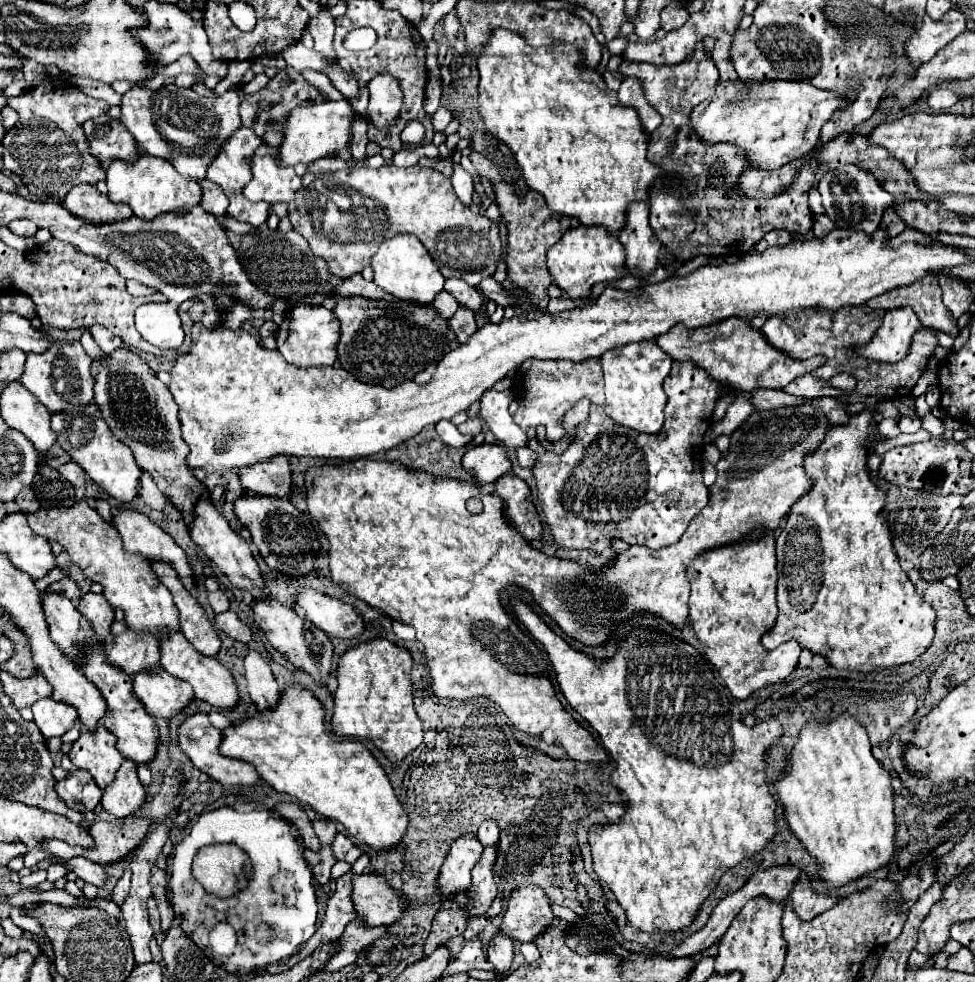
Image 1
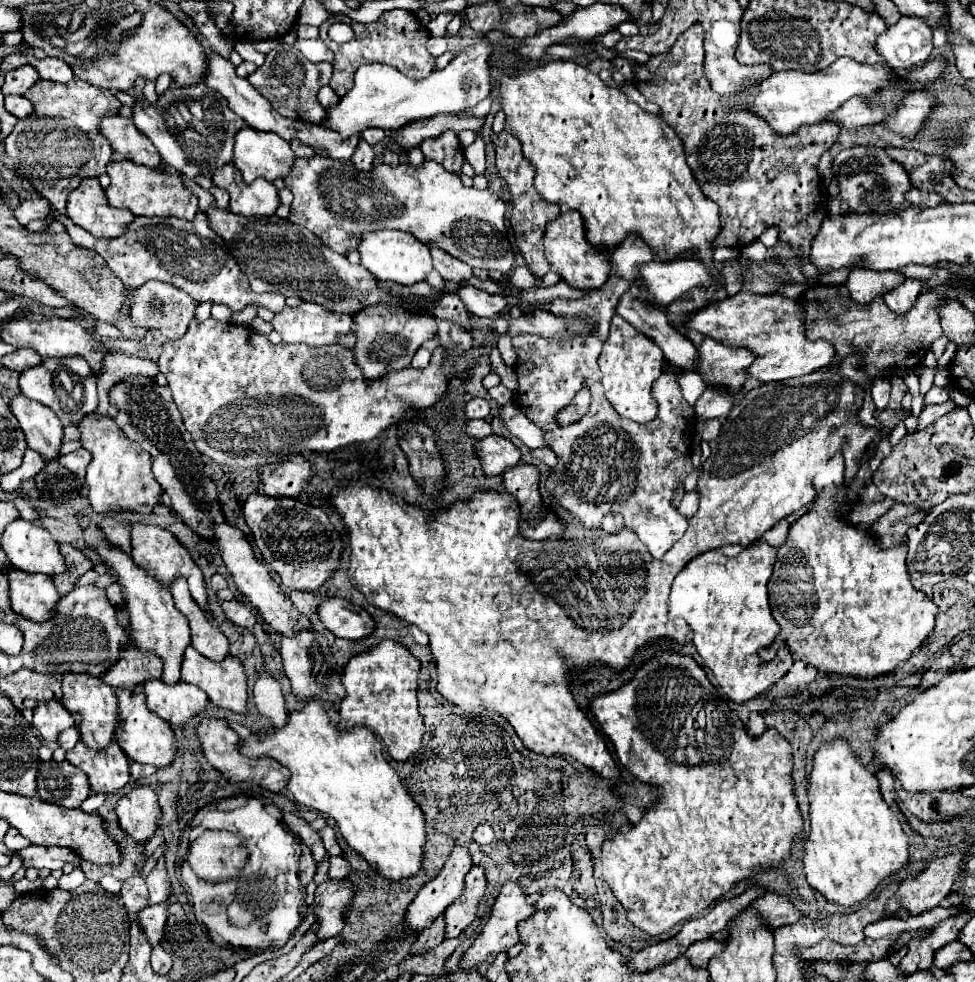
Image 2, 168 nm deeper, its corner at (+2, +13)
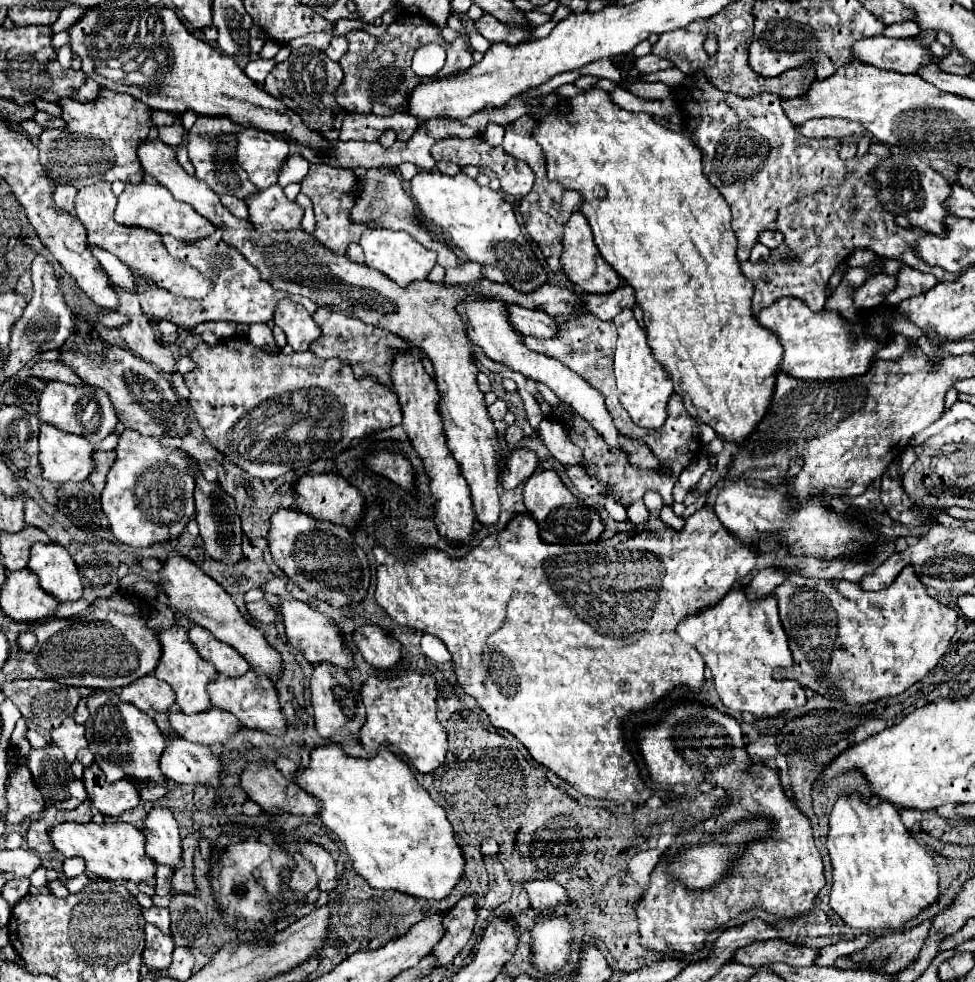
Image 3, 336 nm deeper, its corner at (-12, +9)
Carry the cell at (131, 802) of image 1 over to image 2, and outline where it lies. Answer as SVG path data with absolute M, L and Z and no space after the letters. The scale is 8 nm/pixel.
M133 784L119 798L115 814L119 818L121 828L129 832L135 840L139 842L149 840L157 830L157 814L159 814L157 796L149 786Z

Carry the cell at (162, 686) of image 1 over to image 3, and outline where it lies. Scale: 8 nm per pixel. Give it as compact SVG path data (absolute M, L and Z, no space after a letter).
M211 708L211 712L201 712L195 716L185 716L185 714L169 714L173 730L195 744L203 746L213 746L217 742L227 742L239 728L241 722L219 708Z

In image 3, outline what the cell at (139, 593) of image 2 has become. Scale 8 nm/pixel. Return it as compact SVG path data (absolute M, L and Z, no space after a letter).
M177 624L169 630L159 632L159 642L163 648L163 656L159 660L155 676L173 688L175 704L181 708L181 712L183 714L199 714L199 712L211 710L213 704L211 704L211 698L207 694L207 684L213 682L217 676L217 670L213 668L213 664L203 662L199 652L195 652L195 646L191 644L185 628L181 628Z

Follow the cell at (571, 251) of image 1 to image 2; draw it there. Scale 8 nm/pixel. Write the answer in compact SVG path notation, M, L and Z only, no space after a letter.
M565 210L559 218L555 218L553 222L547 224L547 230L545 230L545 236L543 236L543 246L545 246L545 258L549 260L553 270L569 286L579 288L579 290L591 290L595 286L605 284L609 268L611 268L607 254L601 248L589 244L589 240L585 238L583 218L575 210Z

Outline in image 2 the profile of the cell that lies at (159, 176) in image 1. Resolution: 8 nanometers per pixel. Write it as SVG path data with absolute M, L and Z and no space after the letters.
M121 160L109 162L107 174L111 176L111 184L105 192L109 204L115 208L129 208L133 214L141 216L177 216L185 220L193 220L199 210L197 196L183 184L179 172L167 172L165 168L147 168L131 160Z

